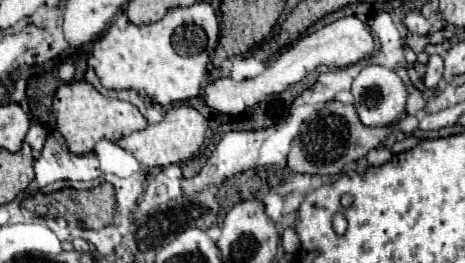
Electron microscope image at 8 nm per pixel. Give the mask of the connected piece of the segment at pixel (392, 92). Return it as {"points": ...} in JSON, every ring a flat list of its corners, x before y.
{"points":[[369,65,365,67,353,81,351,93,355,97,355,109,359,113,359,119,363,125,367,127,385,127,389,123,393,123,395,119,399,119,399,115,405,109,405,85,401,81,401,77,393,71,393,69,385,69,381,65]]}

